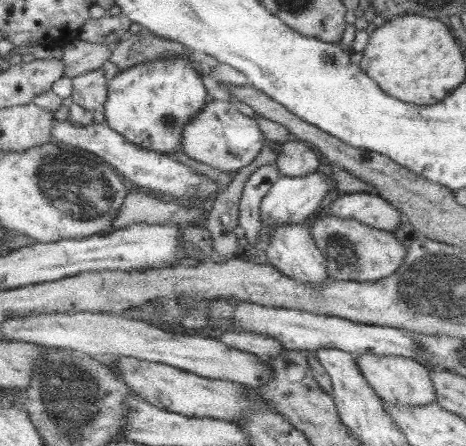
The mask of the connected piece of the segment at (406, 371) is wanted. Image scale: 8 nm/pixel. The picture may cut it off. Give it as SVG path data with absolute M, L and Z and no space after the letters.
M371 353L356 356L356 362L360 365L369 386L380 395L384 403L409 404L413 407L435 403L436 394L433 381L430 379L431 368L428 365L412 358Z

